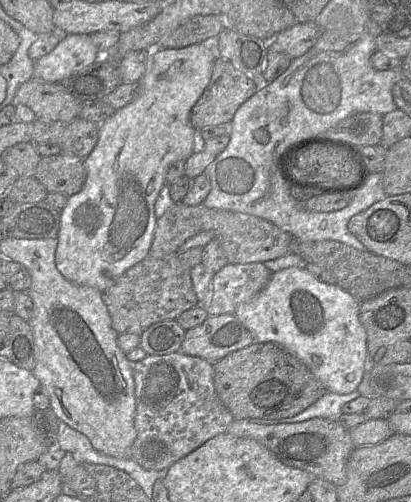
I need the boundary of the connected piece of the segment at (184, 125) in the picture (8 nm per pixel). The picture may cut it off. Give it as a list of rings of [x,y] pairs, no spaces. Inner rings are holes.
[[[218,36],[216,39],[209,39],[200,44],[194,44],[180,49],[161,47],[153,49],[148,59],[148,69],[138,82],[139,92],[136,98],[100,124],[98,142],[89,156],[84,160],[86,170],[84,186],[80,192],[68,197],[66,206],[61,211],[60,229],[57,236],[58,244],[55,251],[55,265],[66,280],[78,285],[95,288],[104,294],[130,268],[150,254],[157,223],[155,203],[161,189],[166,183],[167,171],[173,163],[186,161],[194,153],[194,140],[197,130],[190,121],[190,114],[192,108],[200,99],[211,80],[212,69],[217,59],[217,38]]]

